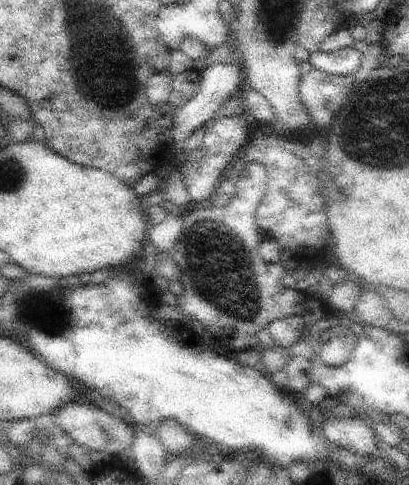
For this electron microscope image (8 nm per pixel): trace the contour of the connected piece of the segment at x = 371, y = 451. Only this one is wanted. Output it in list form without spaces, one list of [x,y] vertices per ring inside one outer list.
[[[364,415],[356,417],[340,417],[340,419],[326,419],[322,423],[324,437],[342,449],[348,449],[354,455],[362,457],[376,457],[378,455],[378,439],[370,421]]]

